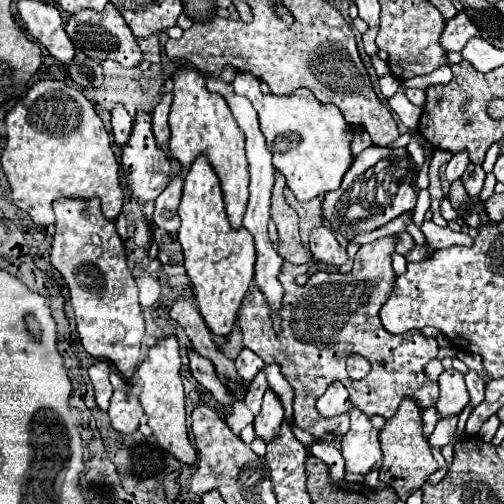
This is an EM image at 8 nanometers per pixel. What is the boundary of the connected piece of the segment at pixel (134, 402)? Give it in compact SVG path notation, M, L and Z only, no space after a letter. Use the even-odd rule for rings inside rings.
M118 373L110 375L110 383L114 387L114 395L110 399L110 425L124 435L130 435L138 429L140 419L144 417L144 411L140 407L138 397L132 395L132 387L128 385L128 381L124 381Z

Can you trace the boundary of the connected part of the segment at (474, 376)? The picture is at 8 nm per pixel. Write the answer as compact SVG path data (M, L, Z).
M468 371L466 373L466 387L468 387L468 393L470 393L470 405L476 407L484 401L484 389L486 389L486 383L482 381L482 377L476 373L476 371Z

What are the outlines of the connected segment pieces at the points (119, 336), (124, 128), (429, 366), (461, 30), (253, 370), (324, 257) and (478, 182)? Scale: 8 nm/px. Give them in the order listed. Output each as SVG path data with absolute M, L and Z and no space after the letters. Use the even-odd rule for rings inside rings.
M60 199L54 203L54 213L56 233L50 259L70 289L82 345L92 357L112 361L130 379L140 363L144 317L122 239L114 223L102 215L98 199Z
M114 107L110 111L112 115L112 133L114 133L114 139L116 139L116 145L124 145L132 133L132 117L128 115L128 111L124 107Z
M438 359L428 361L428 363L426 363L426 367L424 367L424 375L426 375L430 381L436 381L436 379L438 379L438 375L440 375L442 371L444 371L444 369L442 369L442 363L440 363Z
M460 11L458 15L454 15L452 19L446 21L446 29L444 29L440 41L442 41L442 47L446 51L462 51L464 45L472 37L480 37L480 31L468 19L468 15L464 11Z
M246 347L240 351L240 355L236 357L236 369L238 369L238 375L244 379L244 381L252 381L254 375L264 367L264 361L254 353L254 351L248 351Z
M324 225L314 227L310 231L310 243L308 245L310 245L310 251L316 257L316 261L324 261L328 265L340 267L348 259L346 249L338 243L334 233L328 227L324 227Z
M468 165L464 175L462 175L462 183L464 183L464 189L470 197L476 197L480 191L482 191L482 185L484 185L484 179L486 179L486 173L480 165Z

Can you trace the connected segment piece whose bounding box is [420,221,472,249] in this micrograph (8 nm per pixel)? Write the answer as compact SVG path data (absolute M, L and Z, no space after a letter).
M424 221L420 231L424 233L430 249L444 249L444 247L450 247L450 245L472 245L470 235L454 233L450 227L438 227L432 221Z

